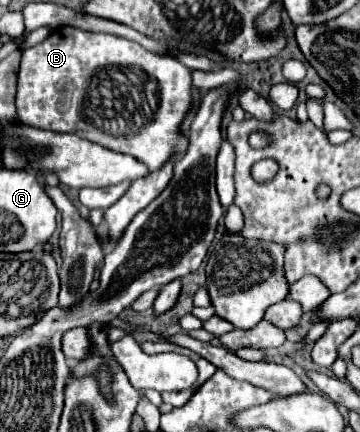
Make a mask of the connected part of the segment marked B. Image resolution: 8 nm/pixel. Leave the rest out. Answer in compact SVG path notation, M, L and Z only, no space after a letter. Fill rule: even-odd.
M63 26L59 30L53 30L43 42L23 50L21 66L19 66L19 74L17 74L17 116L27 126L37 126L41 130L53 130L53 132L73 132L73 134L77 134L81 138L87 138L87 140L91 140L95 144L101 144L101 146L109 148L109 150L115 150L115 152L121 152L121 154L129 154L129 156L141 160L143 164L147 164L147 168L153 172L153 170L159 170L173 156L179 156L179 154L183 154L187 150L189 138L181 132L181 122L187 118L187 114L189 114L189 110L193 106L191 92L193 92L191 70L185 64L181 64L177 58L153 54L153 52L145 50L143 46L139 46L139 44L127 40L127 38L115 36L115 34L105 34L105 32L97 34L97 32L73 28L73 26ZM145 80L149 80L149 82L153 80L153 86L143 86Z

